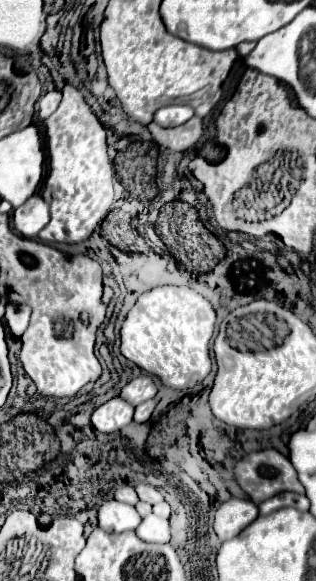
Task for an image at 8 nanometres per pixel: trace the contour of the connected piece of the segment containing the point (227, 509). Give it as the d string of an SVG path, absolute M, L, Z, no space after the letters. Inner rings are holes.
M228 499L222 503L214 517L214 531L220 541L228 541L244 531L258 517L258 507L250 499Z

